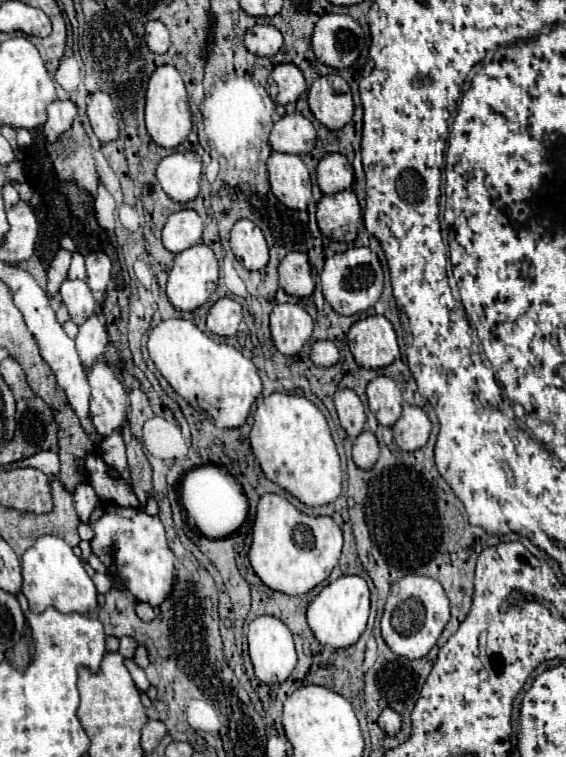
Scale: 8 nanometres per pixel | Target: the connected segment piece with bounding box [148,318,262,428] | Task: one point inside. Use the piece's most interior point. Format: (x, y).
(198, 368)

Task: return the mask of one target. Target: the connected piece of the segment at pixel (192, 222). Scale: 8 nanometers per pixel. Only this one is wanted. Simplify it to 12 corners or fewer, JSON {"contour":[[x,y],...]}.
{"contour":[[194,210],[170,214],[162,244],[172,254],[202,240]]}

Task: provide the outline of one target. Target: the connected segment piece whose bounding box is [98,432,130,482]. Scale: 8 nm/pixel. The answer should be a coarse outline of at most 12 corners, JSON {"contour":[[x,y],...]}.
{"contour":[[112,434],[100,444],[100,456],[130,482],[122,434]]}

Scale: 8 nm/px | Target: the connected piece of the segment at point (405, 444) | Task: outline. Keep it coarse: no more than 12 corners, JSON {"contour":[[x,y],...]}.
{"contour":[[404,404],[392,426],[400,450],[428,442],[430,420],[422,408]]}

